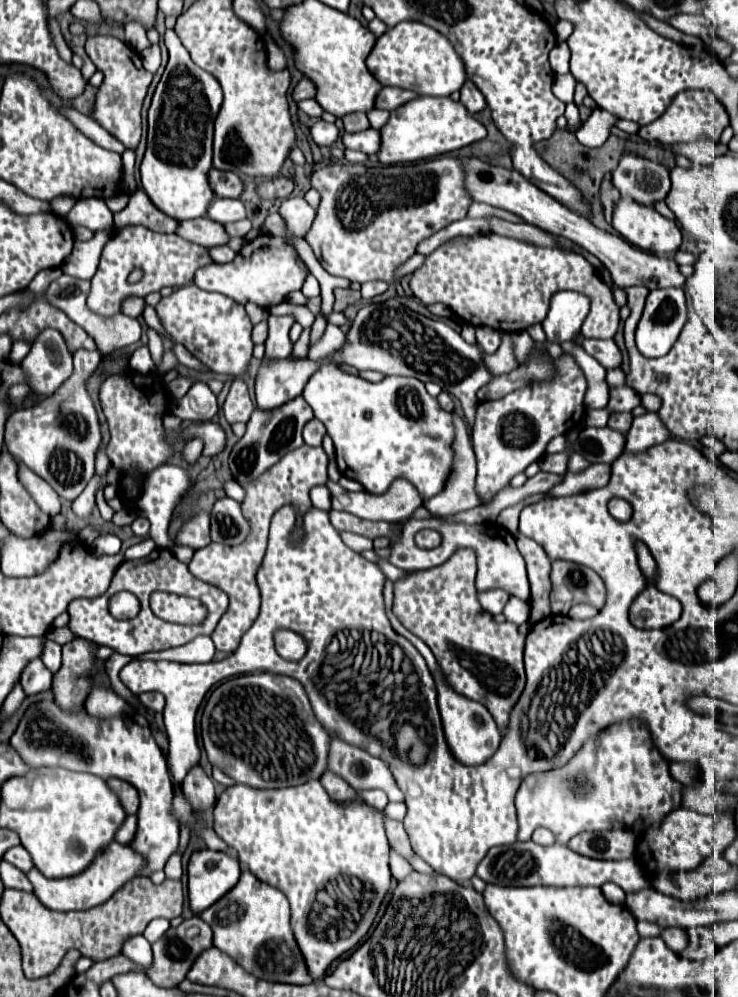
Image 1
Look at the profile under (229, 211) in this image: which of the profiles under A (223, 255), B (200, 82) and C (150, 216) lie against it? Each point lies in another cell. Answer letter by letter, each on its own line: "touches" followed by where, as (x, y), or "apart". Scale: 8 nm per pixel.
A: apart
B: touches (209, 205)
C: apart

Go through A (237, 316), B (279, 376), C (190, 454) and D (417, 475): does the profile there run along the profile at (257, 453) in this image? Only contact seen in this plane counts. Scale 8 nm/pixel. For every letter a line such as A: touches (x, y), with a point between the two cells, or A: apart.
A: touches (250, 414)
B: touches (277, 407)
C: apart
D: touches (308, 405)

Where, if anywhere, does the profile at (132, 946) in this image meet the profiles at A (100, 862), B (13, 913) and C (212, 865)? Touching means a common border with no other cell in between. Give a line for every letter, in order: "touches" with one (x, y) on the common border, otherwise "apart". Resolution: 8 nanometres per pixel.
A: apart
B: touches (126, 939)
C: apart

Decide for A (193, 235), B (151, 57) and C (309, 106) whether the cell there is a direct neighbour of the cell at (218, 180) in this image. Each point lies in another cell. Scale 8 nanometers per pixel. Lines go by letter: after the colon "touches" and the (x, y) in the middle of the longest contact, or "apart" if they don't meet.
A: apart
B: apart
C: apart

